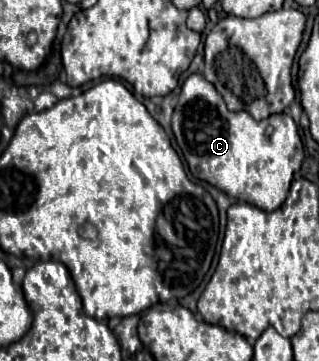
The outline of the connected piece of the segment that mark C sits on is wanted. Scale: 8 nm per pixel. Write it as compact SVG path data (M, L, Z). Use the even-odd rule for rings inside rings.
M199 73L189 75L181 87L173 113L173 135L197 179L263 211L275 211L285 201L294 173L303 163L303 143L289 115L255 121L245 111L231 113L215 87Z

